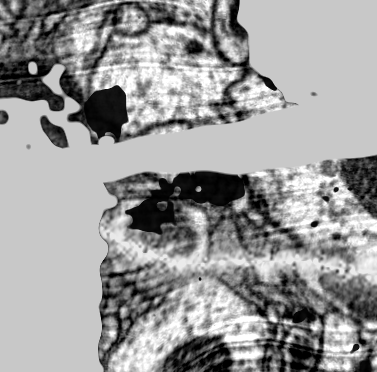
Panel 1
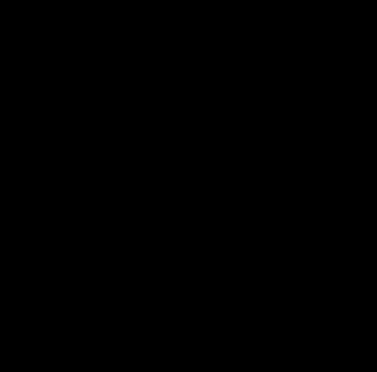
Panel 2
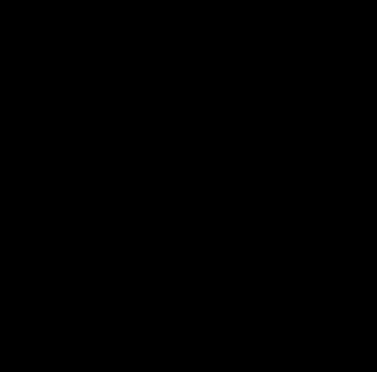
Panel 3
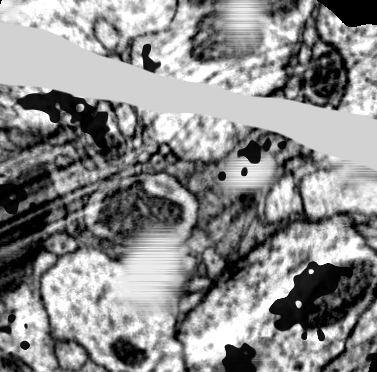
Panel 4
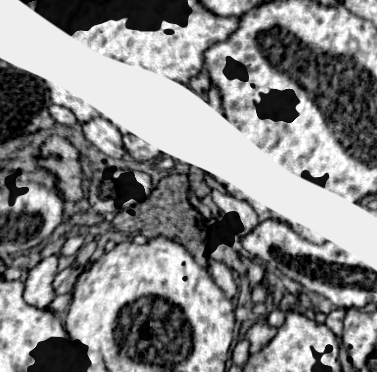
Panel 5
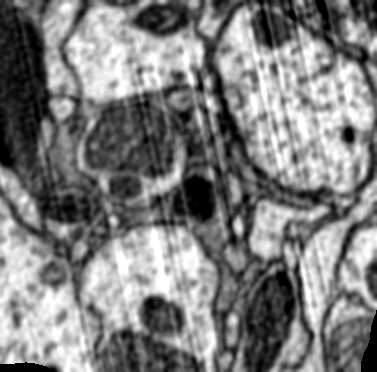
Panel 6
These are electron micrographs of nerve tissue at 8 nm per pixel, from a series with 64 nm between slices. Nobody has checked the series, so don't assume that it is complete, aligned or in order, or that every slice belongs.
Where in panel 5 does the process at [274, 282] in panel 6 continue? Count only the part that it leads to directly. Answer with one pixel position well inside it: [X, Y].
[259, 336]

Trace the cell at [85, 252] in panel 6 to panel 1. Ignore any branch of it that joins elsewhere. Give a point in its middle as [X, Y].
[106, 333]

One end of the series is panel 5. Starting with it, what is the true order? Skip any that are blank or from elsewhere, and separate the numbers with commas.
5, 1, 4, 6

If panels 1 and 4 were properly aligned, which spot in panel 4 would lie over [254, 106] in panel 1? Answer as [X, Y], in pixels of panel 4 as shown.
[213, 315]

